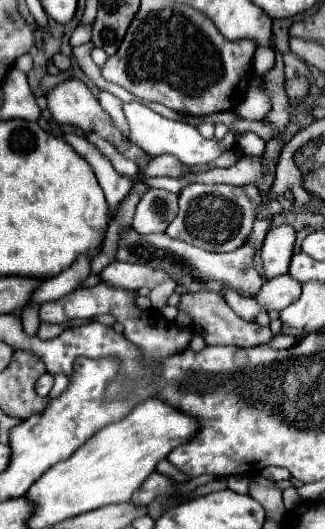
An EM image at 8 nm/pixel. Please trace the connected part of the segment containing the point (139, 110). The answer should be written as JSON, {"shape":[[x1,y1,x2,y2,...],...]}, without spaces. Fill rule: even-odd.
{"shape":[[140,101,124,103,124,115,126,115,128,127,130,127,130,141,136,147,140,147,146,155,158,157,158,155,166,155,168,153,168,155,178,157,186,165,202,165,202,163,212,163,214,159,218,159,224,153,224,149,222,149,222,145,220,145,220,141,216,137,204,139,188,123,166,119,166,117,154,113,150,107,146,107]]}

